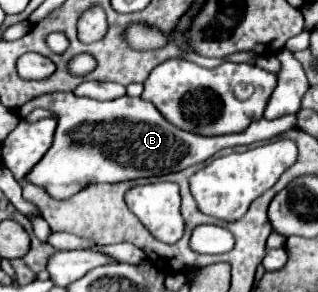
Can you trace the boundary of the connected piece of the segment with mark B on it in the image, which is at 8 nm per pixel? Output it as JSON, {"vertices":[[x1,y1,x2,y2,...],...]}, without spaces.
{"vertices":[[48,93,28,101,18,109,18,115,26,118,32,109,50,109,58,115,58,127,54,145,42,157,42,161,28,173,28,181,46,189,54,199,68,199,90,183,118,183,140,177,176,173,196,163,204,163,224,147,250,145,256,141,272,139,294,127,296,115,284,115,268,121,258,119,248,129,236,135,194,135,178,129,164,119,164,115,148,101,140,97,120,97,114,101,94,101,88,97,76,97,72,93]]}

